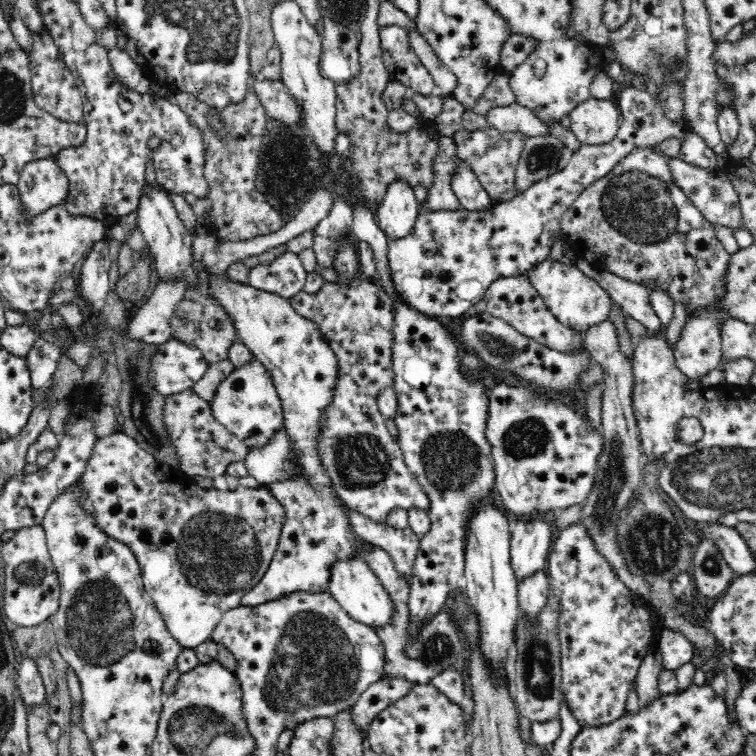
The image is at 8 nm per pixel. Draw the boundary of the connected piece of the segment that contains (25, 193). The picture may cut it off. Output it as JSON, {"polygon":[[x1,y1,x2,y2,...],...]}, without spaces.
{"polygon":[[52,156,24,166,17,185,26,209,31,214,40,214,50,206,63,204,69,180,56,156]]}

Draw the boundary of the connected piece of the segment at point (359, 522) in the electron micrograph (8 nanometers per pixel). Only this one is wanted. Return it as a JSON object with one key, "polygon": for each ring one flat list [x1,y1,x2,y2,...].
{"polygon":[[352,509,348,510,348,515,350,515,354,531,370,545,385,550,390,555,392,564,400,578,411,582,414,577,412,566,418,556,421,537,414,533,409,526,403,529,390,525,384,526,372,522,366,516,362,516]]}

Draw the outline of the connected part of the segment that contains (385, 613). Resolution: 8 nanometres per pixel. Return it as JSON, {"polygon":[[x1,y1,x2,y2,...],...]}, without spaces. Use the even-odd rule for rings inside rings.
{"polygon":[[362,558,338,560,330,574,328,592,352,620,365,624,373,630,382,630,384,626,388,626,396,614,396,604,394,604,392,595,384,589,378,575]]}

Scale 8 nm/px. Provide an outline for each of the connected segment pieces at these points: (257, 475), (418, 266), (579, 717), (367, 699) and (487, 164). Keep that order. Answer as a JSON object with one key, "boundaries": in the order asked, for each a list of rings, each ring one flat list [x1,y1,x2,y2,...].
{"boundaries":[[[282,430,276,432,271,442,262,448,250,448,243,460,250,476,254,477,260,486,266,486,280,477,298,474,296,467,283,462,287,453,287,438]],[[614,62,614,64,608,63,603,67,603,70,606,71,608,76,610,76,610,79,612,79,612,81,618,86,618,97,616,97,615,100,618,108,620,109,622,119,616,138,614,138,612,142,608,144,600,144,600,146,582,145,578,150,573,151,570,162,562,170,551,174,548,178,543,178,542,180,534,183,530,186,530,188,528,188,528,190,520,192,517,196,510,200,510,202,498,202,498,206,492,206,492,208,478,211,466,211,461,209,458,211,438,210,420,213,420,216,416,222,415,232,411,236,400,240,390,240,387,244,388,256,386,256,386,259,388,259,388,269,390,269,389,276,391,277,391,282,393,282,395,290,398,292,398,295,402,297,402,300,405,303,408,303,410,307,422,312,424,315,429,315,434,318,440,316,456,317,464,314,470,306,479,300,482,300,488,285,496,277,517,275,518,273,526,274,530,268,534,268,536,264,540,264,540,262,547,260,547,257,550,256,550,250,552,250,553,239,561,234,562,226,560,225,560,220,565,214,565,211,575,204,581,194,586,191,586,188,590,187,590,184,592,184,596,179,602,178,602,176,604,176,607,172,610,172,610,169,614,168,614,165,623,156,626,156,636,145,640,145,641,147,642,145,647,145,650,143,650,145,657,146,657,144,666,137,676,137,681,140,681,138,685,135,686,130,688,130,686,124,670,124,669,120,664,118,662,111,658,108,657,102,650,94,648,94,648,91,644,92,644,90,634,90,634,87,623,87,621,84,624,81,624,72,620,62]],[[572,521,558,532,558,537,547,558,552,594,560,601,560,640,562,668,562,698,568,711,582,729,606,726,627,714,628,694,650,648,657,645,663,631,668,628,664,619,653,609,652,603,640,599,618,577,610,559,596,548,596,541,584,521]],[[402,677,392,678,392,680,382,678,361,694,359,700,350,708,350,712,355,716,354,721,363,730,365,738,368,737,372,720,388,706,404,698,412,686,414,684]],[[494,127,486,128,486,130,474,130,474,132,466,132,466,129,460,128,458,129,455,133,452,133,451,136,446,136,446,137,451,137,451,142,453,142,453,150,455,150,455,153,453,154,453,159,451,160,451,164,453,164,453,167,451,168,451,173,449,174,449,182,452,183,452,178,454,178,454,174,458,172,458,168,462,168,463,166,467,166,471,172,473,172,473,175,475,178,478,179,478,182,482,185,484,188,484,191,489,194,492,200,498,200,504,192,508,192,508,190,514,190,516,188,516,181,515,181,515,172,516,172,516,165,517,165,517,160,519,157,519,154,521,152,521,142,523,141,523,135,518,132,508,132,508,131,500,131]]]}

